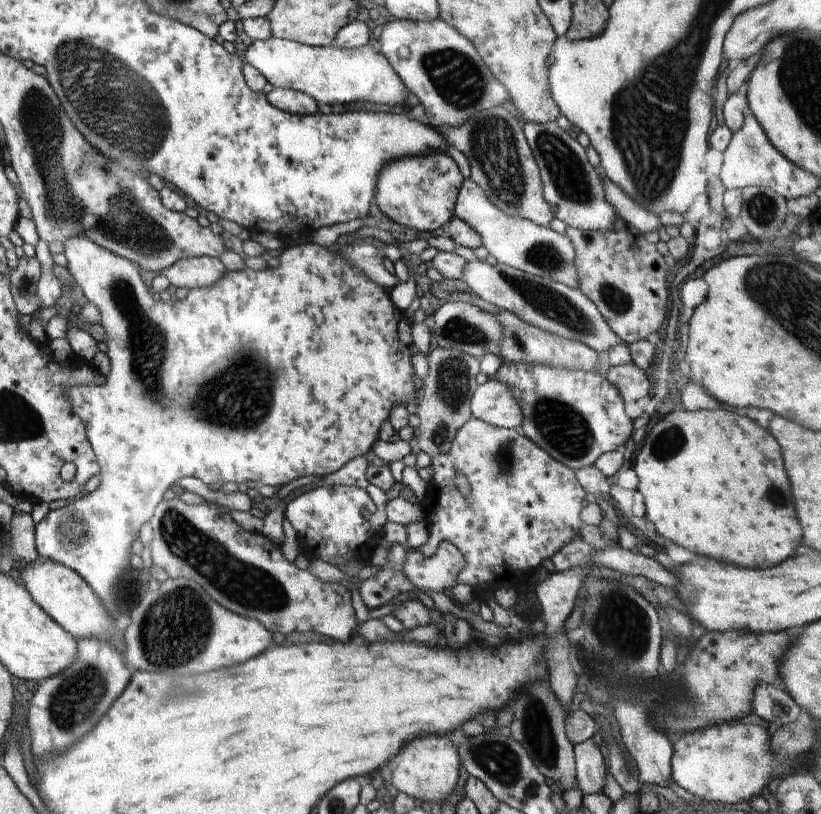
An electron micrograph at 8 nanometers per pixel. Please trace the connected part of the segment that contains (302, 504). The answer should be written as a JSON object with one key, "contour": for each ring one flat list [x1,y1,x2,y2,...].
{"contour":[[323,482,292,500,285,508,284,518,290,522,297,540,302,545,306,544,306,548,309,546,308,550,312,550,312,554,340,569,340,564,348,560,338,558,348,558,346,554,354,552,370,538,372,526,366,515,374,512,376,504,366,489]]}

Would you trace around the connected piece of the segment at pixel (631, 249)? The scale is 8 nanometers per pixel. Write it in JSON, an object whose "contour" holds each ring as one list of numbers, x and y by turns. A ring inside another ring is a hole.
{"contour":[[624,219,618,220,618,230,585,233,574,226,568,227,565,234,574,244,579,289,596,305,606,324,622,340,622,343,631,345,633,342,646,339,646,336,652,332,662,332,669,315,666,275,670,268,666,265,664,256,656,250,656,245,646,241,644,234]]}

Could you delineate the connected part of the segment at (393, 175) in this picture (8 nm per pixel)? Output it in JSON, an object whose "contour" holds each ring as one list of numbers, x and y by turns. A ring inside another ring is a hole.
{"contour":[[435,152,426,156,406,156,402,160,392,160,382,168,382,172,378,174,373,200,396,224,431,232,450,222,463,182,464,178,456,162,445,152]]}

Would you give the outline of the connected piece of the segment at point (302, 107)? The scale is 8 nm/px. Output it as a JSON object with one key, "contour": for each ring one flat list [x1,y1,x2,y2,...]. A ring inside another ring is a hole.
{"contour":[[268,87,265,96,271,105,292,114,305,115,319,112,317,102,311,96,297,90]]}

